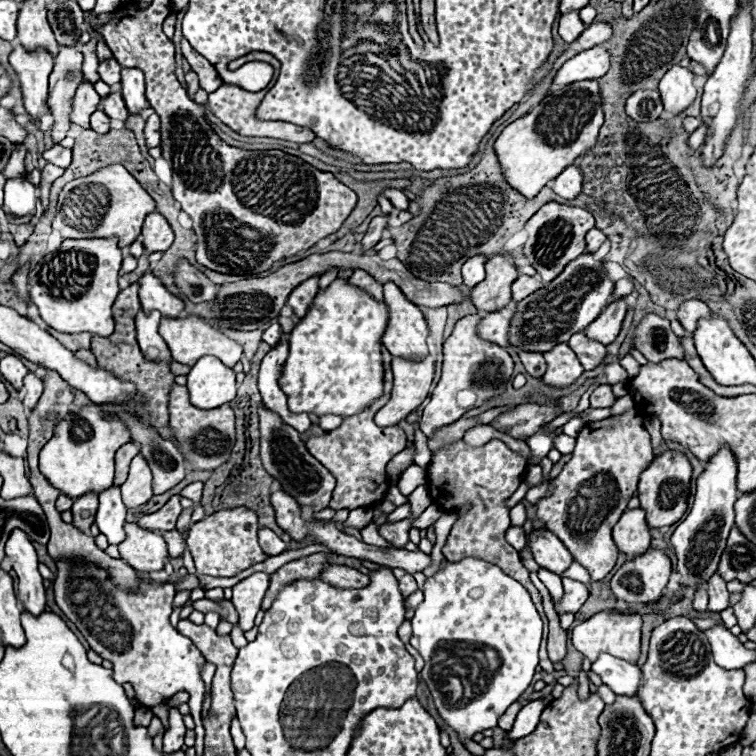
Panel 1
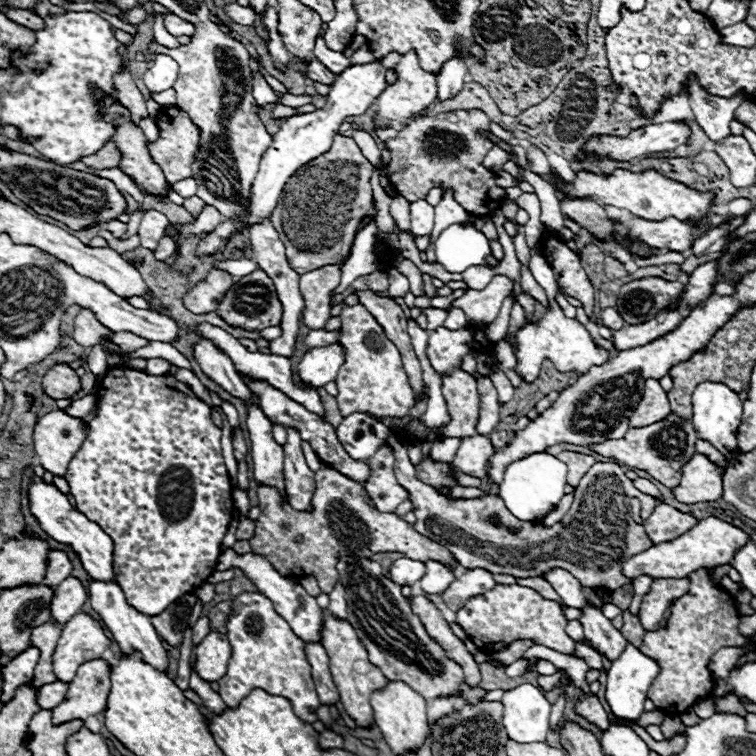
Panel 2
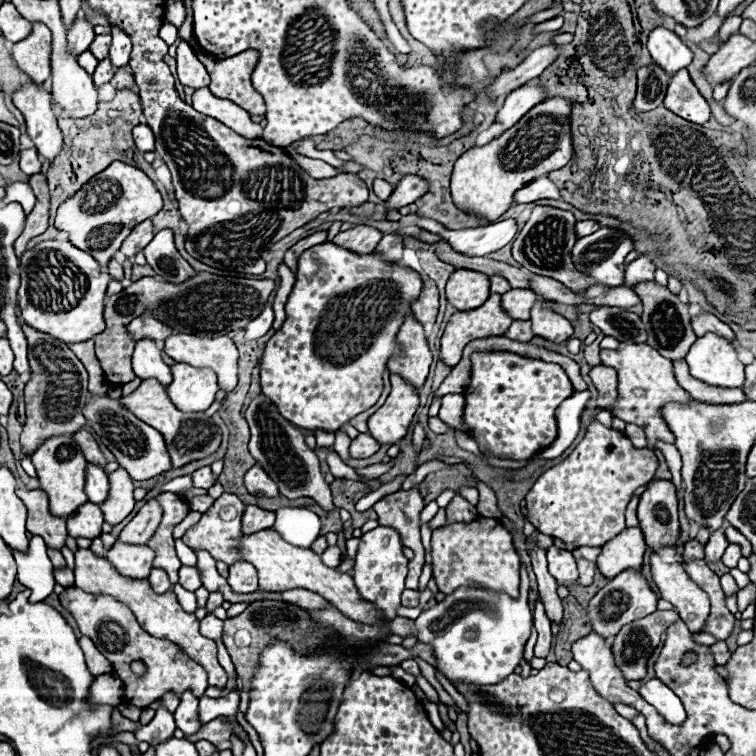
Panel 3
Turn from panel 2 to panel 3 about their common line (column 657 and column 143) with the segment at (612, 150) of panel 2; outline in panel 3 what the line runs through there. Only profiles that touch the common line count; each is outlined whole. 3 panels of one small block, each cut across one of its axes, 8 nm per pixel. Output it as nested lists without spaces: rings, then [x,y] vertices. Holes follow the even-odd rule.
[[[138,124],[134,128],[134,142],[136,142],[136,148],[140,152],[152,152],[154,150],[154,134],[152,134],[152,130],[146,124]]]

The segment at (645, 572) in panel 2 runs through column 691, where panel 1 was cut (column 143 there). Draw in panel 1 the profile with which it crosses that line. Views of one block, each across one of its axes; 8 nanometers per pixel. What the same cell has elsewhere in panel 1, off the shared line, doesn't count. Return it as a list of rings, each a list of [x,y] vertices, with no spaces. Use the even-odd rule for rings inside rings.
[[[126,524],[124,532],[126,532],[126,538],[118,544],[120,556],[136,572],[158,572],[158,570],[162,570],[162,566],[168,558],[168,548],[166,548],[162,534],[144,530],[136,524]]]

